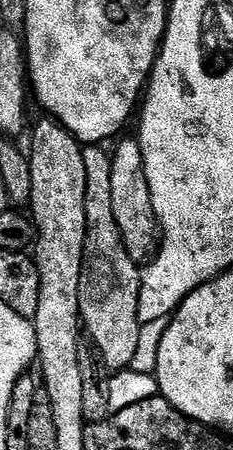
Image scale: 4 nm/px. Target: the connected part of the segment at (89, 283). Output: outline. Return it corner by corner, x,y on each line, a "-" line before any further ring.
90,144
82,151
84,168
88,172
86,181
86,199
84,212
88,216
86,225
86,243
84,244
84,264
80,272
80,319
89,341
98,349
103,362
111,371
122,370
138,354
138,345
142,342
142,330
138,316
138,297
142,287
142,276
139,263
126,255
124,240
120,236
120,228
116,228
116,215
112,213
112,164
110,154
101,145

